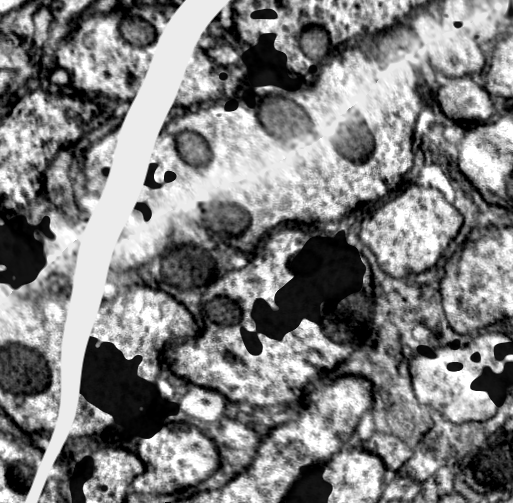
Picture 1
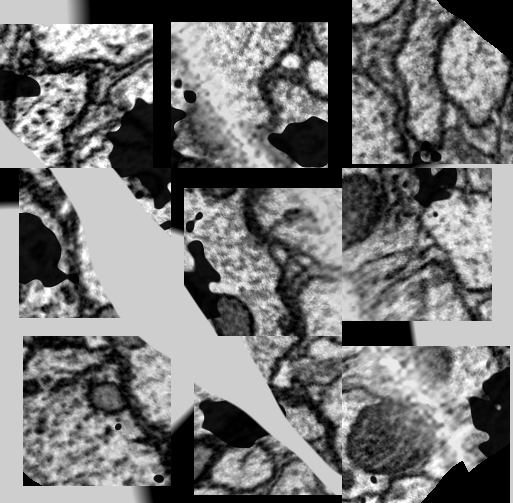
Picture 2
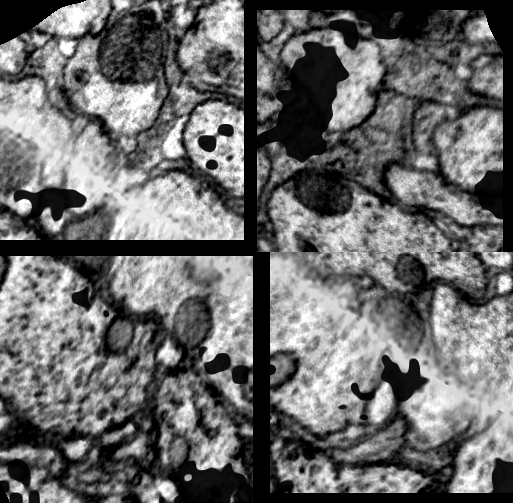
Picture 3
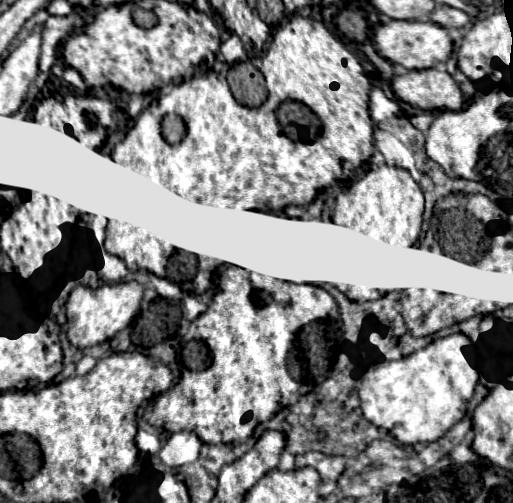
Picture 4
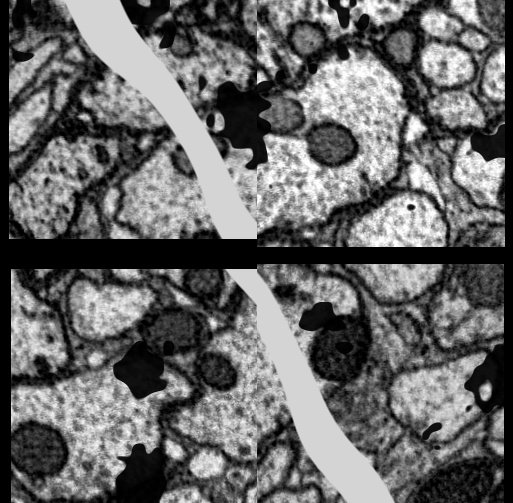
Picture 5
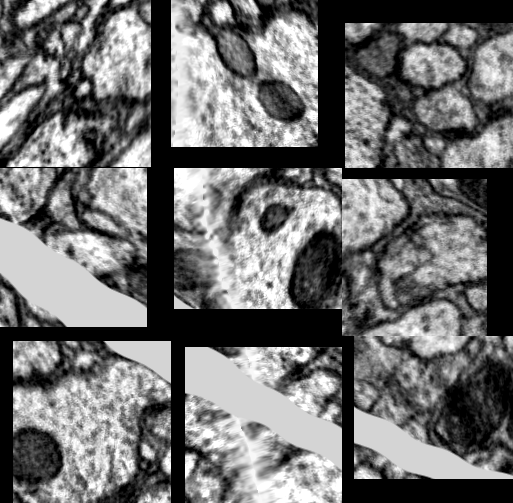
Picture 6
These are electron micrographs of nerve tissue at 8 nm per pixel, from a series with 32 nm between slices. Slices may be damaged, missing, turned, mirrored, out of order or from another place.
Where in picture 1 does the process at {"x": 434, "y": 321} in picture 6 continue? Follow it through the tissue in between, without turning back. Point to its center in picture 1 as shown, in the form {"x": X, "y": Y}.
{"x": 465, "y": 383}

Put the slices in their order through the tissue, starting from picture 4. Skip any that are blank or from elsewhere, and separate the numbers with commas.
4, 5, 2, 3, 6, 1

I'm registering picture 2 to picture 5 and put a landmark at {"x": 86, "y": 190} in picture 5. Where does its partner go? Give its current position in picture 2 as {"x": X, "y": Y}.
{"x": 65, "y": 140}

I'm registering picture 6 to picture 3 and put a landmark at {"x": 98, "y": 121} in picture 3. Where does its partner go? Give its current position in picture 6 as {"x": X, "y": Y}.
{"x": 475, "y": 129}

